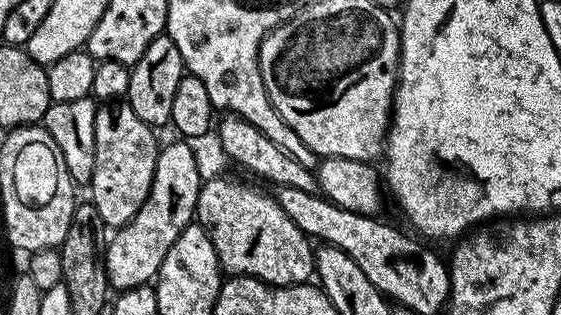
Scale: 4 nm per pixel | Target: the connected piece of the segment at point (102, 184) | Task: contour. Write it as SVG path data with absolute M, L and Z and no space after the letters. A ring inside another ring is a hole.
M109 102L98 107L95 114L95 170L91 181L91 203L99 210L106 229L121 228L143 206L151 190L153 175L157 169L159 143L153 137L154 129L128 102Z

